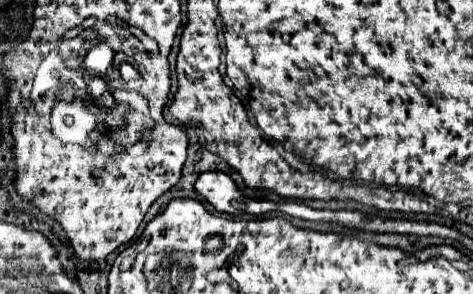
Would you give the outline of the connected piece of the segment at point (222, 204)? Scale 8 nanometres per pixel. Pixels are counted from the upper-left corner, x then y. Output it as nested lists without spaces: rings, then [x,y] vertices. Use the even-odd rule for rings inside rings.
[[[204,172],[194,184],[196,192],[202,194],[218,212],[240,216],[246,210],[246,198],[240,196],[234,180],[224,172]]]

